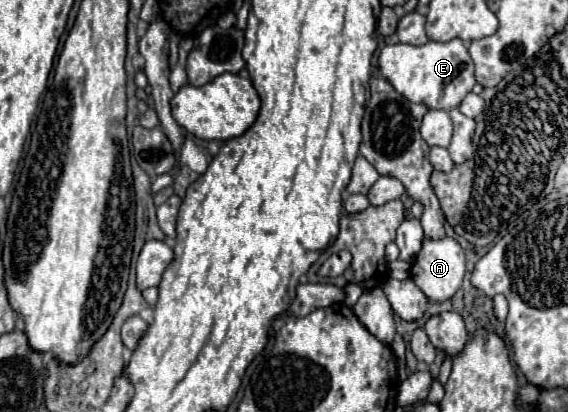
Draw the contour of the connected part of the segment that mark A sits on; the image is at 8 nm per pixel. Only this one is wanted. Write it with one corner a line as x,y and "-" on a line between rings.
445,237
441,241
425,239
423,249
419,251
419,255
415,257
415,261
411,265
411,279
425,293
425,297
433,303
445,303
447,299
451,299
455,295
455,291
461,287
463,275
465,275
463,249
459,247
457,241
453,241
449,237

